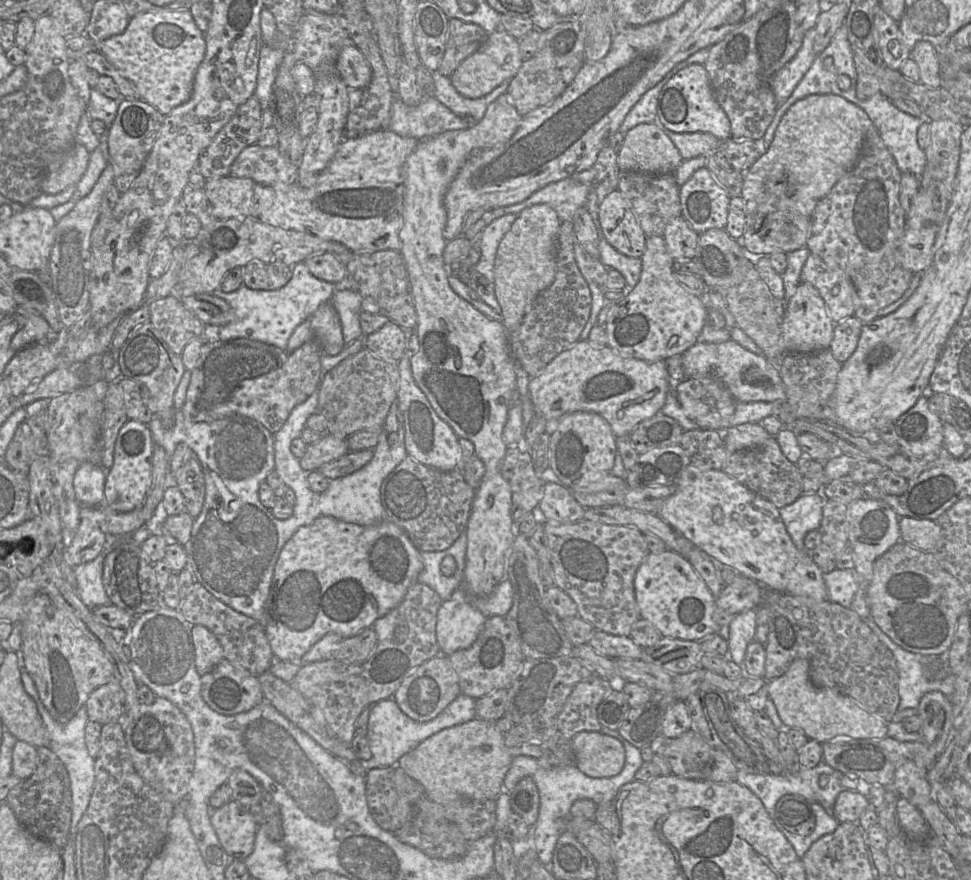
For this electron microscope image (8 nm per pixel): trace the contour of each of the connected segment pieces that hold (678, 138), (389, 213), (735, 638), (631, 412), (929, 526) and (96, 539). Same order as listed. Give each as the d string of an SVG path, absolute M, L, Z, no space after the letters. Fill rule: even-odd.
M659 118L653 122L663 129L678 149L683 160L706 156L719 148L721 141L708 132L675 133L666 129Z
M380 129L343 138L332 160L311 187L302 187L297 182L265 186L250 178L227 176L207 179L204 192L212 214L219 221L250 217L283 229L338 242L354 254L371 254L381 250L400 252L404 164L419 141L389 129Z
M749 609L735 614L729 623L728 651L730 659L742 669L742 677L751 677L745 671L744 659L748 644L754 640L756 612Z
M584 340L577 341L562 351L540 374L531 378L528 390L535 413L545 417L547 421L560 419L577 411L594 412L609 423L615 437L620 437L630 435L639 423L661 411L668 393L668 370L665 360L647 362L626 357L607 344L597 346Z
M901 517L899 520L901 540L922 551L932 551L937 546L941 529L929 519Z
M88 518L80 525L64 551L64 560L72 568L95 559L103 550L108 535Z

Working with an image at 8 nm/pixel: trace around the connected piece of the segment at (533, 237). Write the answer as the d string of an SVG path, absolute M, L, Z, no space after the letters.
M547 204L522 210L502 238L494 265L495 296L501 307L502 323L507 332L516 331L537 295L555 279L556 251L561 220Z

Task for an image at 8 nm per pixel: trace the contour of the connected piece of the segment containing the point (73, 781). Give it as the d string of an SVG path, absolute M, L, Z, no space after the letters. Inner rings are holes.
M17 652L17 654L19 668L21 670L21 680L24 689L36 703L39 715L49 735L49 748L63 762L68 771L71 791L71 827L77 827L83 814L87 810L95 784L95 759L92 758L88 753L85 742L85 728L87 722L89 721L86 706L83 705L74 715L74 717L66 724L60 724L56 722L51 717L44 704L41 702L35 683L24 668L21 652Z

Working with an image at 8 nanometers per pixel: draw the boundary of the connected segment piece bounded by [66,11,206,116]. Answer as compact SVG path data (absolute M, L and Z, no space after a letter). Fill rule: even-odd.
M189 11L140 13L130 18L123 34L112 36L97 45L87 35L69 37L66 38L66 46L71 51L98 51L103 54L135 86L139 99L153 106L163 116L190 99L196 71L206 52L205 33L197 27Z

